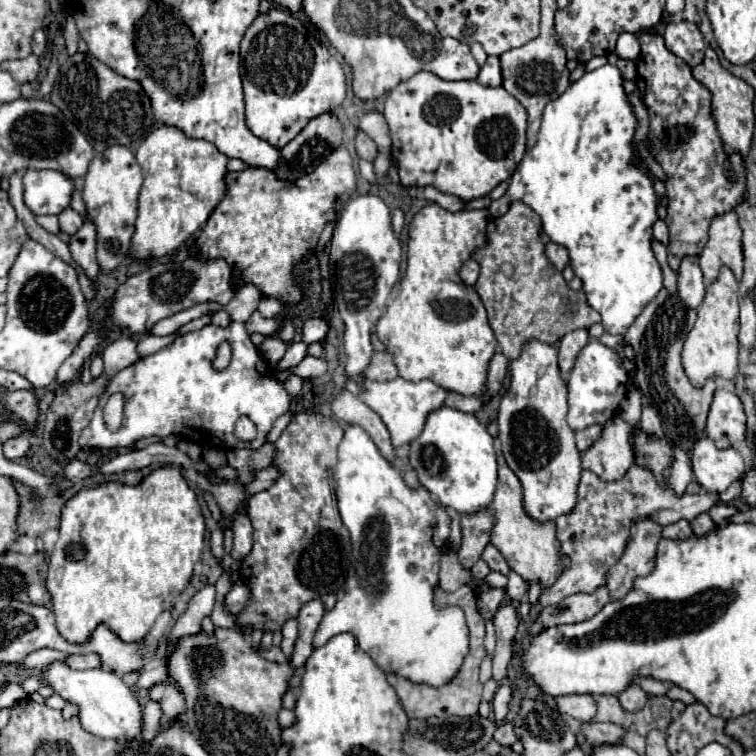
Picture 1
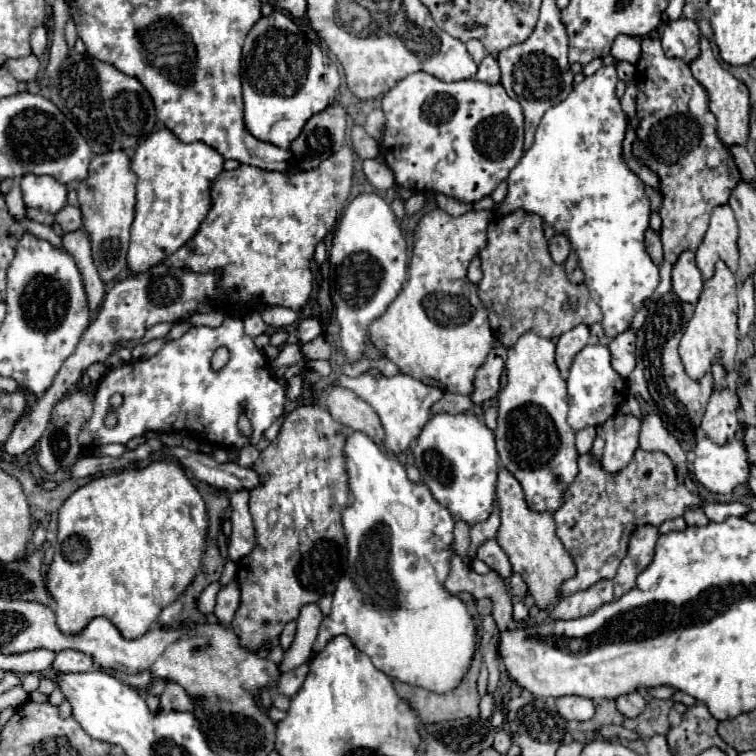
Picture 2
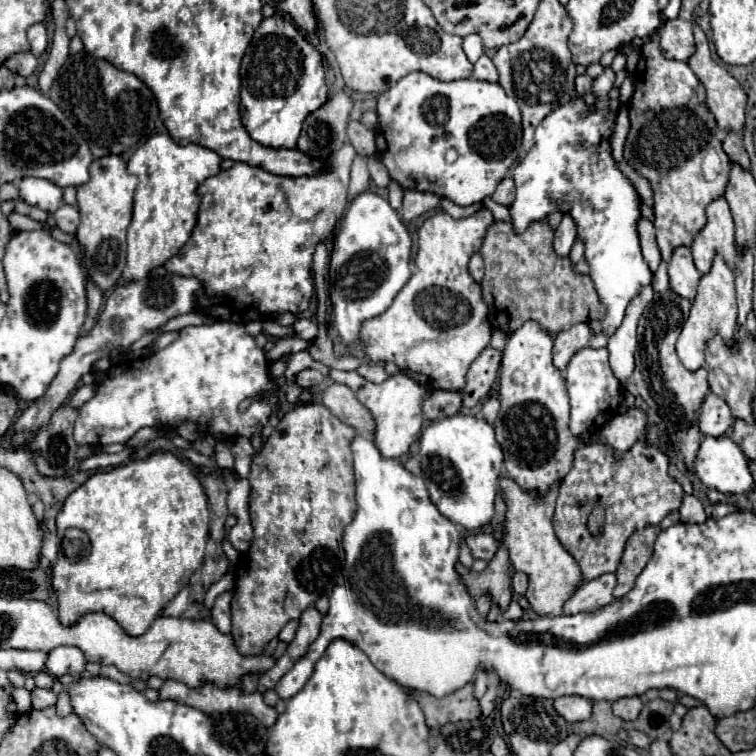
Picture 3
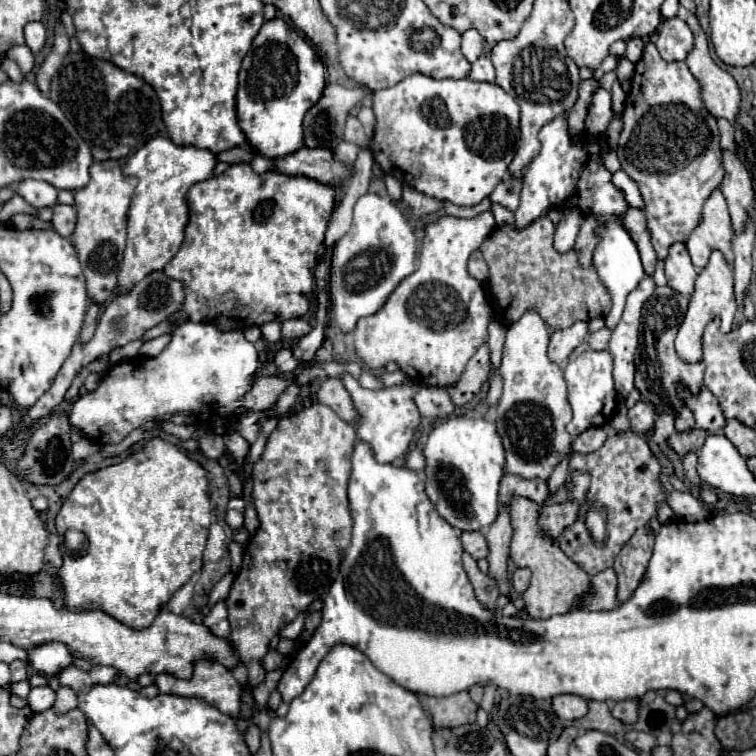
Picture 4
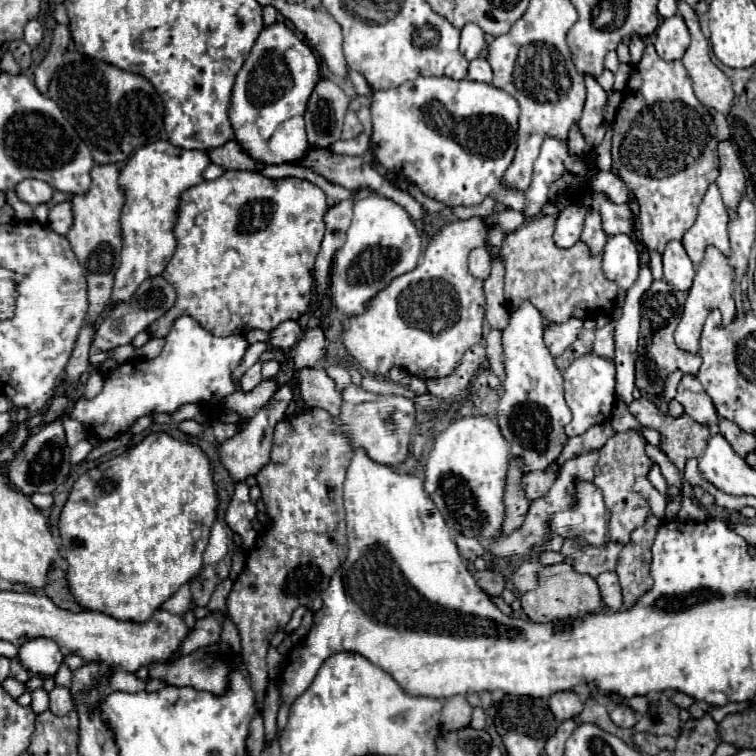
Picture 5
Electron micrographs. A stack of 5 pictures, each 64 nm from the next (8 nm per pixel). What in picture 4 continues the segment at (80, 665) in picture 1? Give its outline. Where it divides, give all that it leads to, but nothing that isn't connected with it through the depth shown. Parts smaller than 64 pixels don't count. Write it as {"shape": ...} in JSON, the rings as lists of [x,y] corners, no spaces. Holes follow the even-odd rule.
{"shape":[[[50,642],[50,644],[28,650],[30,668],[38,674],[52,676],[48,681],[48,686],[54,691],[60,687],[56,674],[60,674],[66,666],[70,666],[72,660],[74,656],[68,652],[68,648],[58,642]]]}

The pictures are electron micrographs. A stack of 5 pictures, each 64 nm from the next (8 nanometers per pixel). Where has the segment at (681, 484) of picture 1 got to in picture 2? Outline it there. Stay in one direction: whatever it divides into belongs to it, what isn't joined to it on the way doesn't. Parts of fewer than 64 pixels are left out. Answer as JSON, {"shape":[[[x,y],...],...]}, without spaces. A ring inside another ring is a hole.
{"shape":[[[648,414],[642,420],[642,430],[640,430],[640,448],[642,450],[662,450],[664,454],[670,456],[670,460],[678,468],[678,480],[682,482],[686,478],[686,452],[680,448],[678,440],[668,434],[664,428],[662,419],[656,414]]]}

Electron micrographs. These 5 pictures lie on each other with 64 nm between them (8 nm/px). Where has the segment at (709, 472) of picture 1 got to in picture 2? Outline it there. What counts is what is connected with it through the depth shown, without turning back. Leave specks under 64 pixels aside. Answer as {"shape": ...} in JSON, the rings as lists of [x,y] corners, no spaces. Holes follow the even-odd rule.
{"shape":[[[700,436],[694,454],[694,476],[706,490],[724,494],[748,482],[750,464],[744,446],[738,440],[718,446],[710,438]]]}

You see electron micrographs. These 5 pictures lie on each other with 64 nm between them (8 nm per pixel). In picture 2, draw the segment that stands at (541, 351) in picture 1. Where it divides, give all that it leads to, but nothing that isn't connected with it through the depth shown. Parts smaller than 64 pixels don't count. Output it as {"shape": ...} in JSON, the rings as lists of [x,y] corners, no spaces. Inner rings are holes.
{"shape":[[[528,330],[508,348],[506,386],[498,394],[498,428],[494,434],[502,466],[522,484],[528,504],[538,512],[558,510],[564,488],[578,474],[574,430],[566,418],[566,382],[554,362],[554,342]]]}

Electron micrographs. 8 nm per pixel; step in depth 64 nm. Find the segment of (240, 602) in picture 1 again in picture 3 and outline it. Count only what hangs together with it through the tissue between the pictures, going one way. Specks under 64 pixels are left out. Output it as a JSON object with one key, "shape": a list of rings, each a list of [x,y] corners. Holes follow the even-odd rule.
{"shape":[[[224,592],[216,598],[216,602],[212,606],[214,626],[222,634],[230,634],[230,600],[232,600],[232,592]]]}

